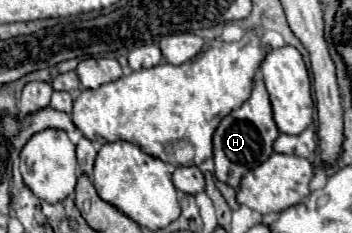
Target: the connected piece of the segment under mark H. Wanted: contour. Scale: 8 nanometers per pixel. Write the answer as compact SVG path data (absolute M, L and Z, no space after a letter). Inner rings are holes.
M256 78L250 98L238 110L232 110L226 118L222 118L222 122L218 124L218 128L214 132L214 140L212 140L214 176L232 188L238 188L242 176L248 170L252 170L254 166L260 166L272 154L272 144L278 138L278 134L280 132L272 118L268 92L264 88L264 82L260 78Z

